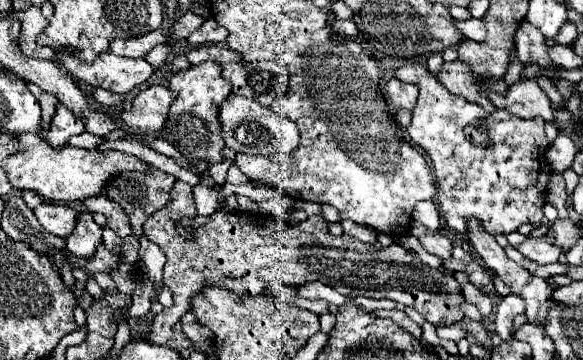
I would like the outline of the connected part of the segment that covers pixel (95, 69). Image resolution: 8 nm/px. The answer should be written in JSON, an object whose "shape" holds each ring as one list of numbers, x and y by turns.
{"shape":[[60,50,58,52,58,62,62,68,66,68,74,78,86,82,86,84,92,84,92,86,100,86,100,88,106,88,110,92,116,92,116,94,128,94,134,86,138,84,144,84,148,80,152,80,158,72,162,70,154,70,144,58,126,58,126,56,116,56,112,52,102,52,90,66,88,64,80,64,80,60,76,60,68,50]]}

